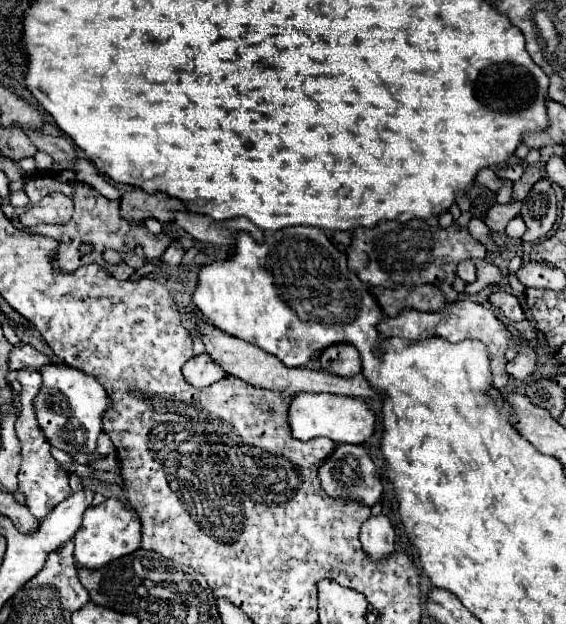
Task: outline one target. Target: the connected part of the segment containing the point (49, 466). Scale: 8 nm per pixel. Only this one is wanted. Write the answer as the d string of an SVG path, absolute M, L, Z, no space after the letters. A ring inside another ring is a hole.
M22 368L18 370L18 382L22 384L20 390L20 404L22 412L16 420L16 436L22 446L22 462L20 462L20 472L18 472L18 482L20 482L20 492L26 496L26 506L28 510L38 518L44 520L62 500L70 498L72 488L68 484L68 472L58 466L58 462L50 454L50 444L46 438L42 438L42 430L38 430L36 418L34 418L34 394L38 394L40 386L40 374L32 368Z

